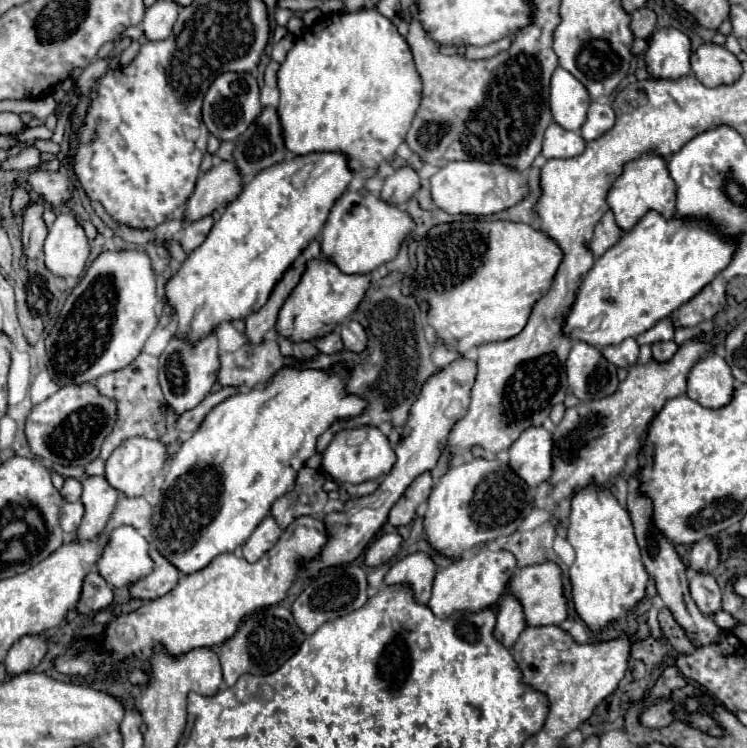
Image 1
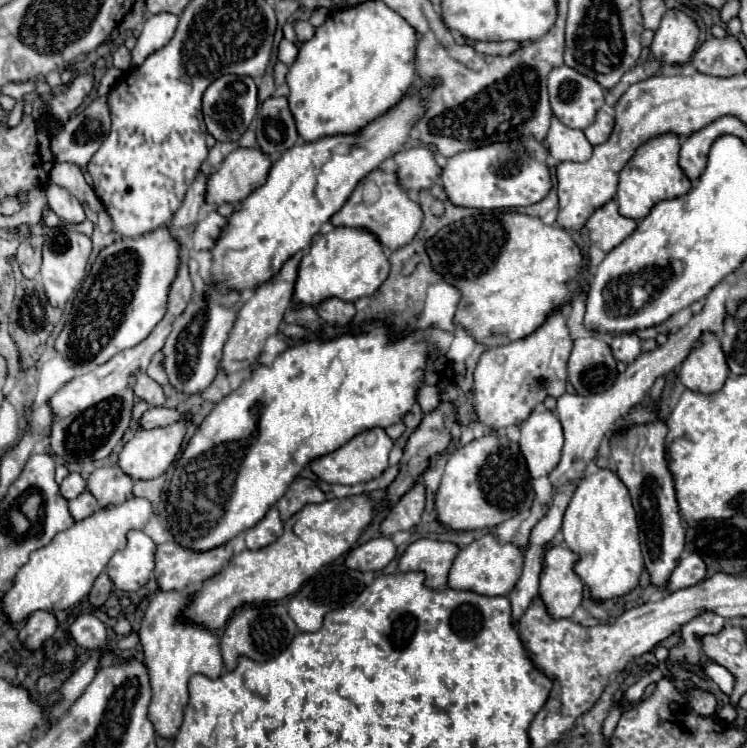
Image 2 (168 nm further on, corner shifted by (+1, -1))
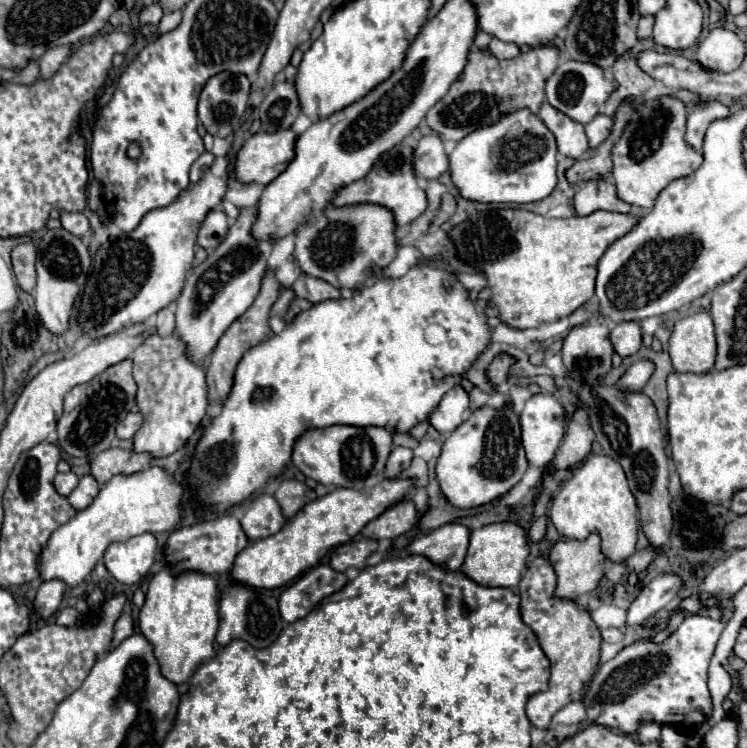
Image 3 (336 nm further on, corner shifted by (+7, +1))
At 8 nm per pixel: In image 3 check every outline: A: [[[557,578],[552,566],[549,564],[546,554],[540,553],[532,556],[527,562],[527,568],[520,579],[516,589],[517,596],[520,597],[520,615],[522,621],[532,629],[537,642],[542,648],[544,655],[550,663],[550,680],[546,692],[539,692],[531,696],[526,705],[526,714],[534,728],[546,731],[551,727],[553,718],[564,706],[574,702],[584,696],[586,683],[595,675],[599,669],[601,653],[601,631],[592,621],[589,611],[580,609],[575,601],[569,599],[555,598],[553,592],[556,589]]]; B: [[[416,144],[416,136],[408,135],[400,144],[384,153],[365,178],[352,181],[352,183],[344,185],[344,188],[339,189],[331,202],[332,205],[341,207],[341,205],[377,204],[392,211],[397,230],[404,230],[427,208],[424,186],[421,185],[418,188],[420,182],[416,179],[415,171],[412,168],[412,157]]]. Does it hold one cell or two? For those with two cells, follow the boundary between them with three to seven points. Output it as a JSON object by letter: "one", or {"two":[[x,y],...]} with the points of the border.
{"A":"one","B":"one"}

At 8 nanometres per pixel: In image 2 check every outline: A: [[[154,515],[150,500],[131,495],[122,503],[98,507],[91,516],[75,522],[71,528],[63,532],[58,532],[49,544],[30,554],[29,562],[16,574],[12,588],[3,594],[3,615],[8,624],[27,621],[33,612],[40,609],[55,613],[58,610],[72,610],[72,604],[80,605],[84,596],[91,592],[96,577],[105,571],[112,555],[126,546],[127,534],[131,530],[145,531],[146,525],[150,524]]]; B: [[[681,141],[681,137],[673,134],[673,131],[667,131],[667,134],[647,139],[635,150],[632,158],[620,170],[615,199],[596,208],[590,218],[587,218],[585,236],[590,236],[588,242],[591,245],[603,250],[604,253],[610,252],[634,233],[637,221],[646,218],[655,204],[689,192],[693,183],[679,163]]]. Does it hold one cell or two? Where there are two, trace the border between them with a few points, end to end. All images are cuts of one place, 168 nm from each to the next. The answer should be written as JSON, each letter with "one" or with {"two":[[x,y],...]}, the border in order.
{"A":"one","B":{"two":[[615,199],[618,210],[623,215],[637,220]]}}

